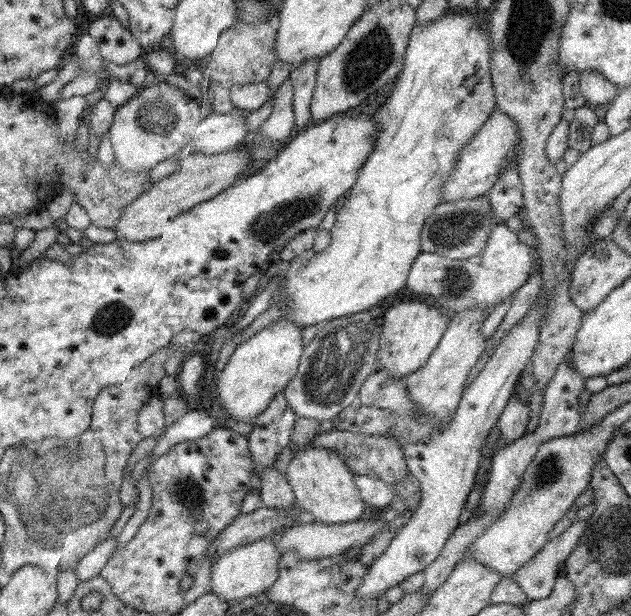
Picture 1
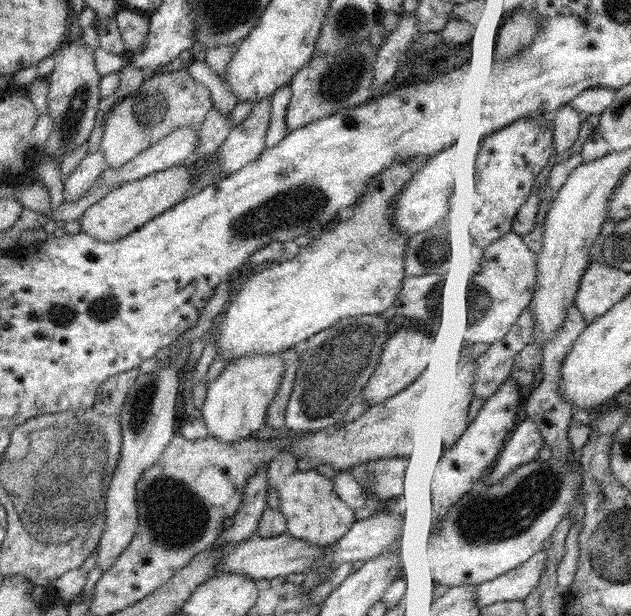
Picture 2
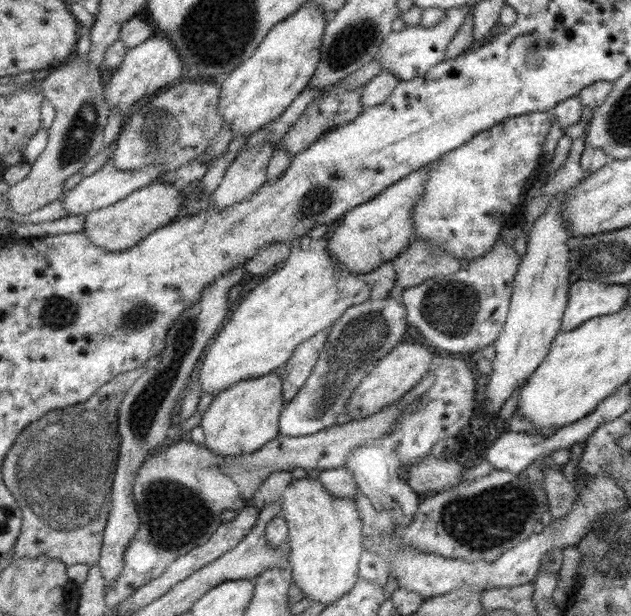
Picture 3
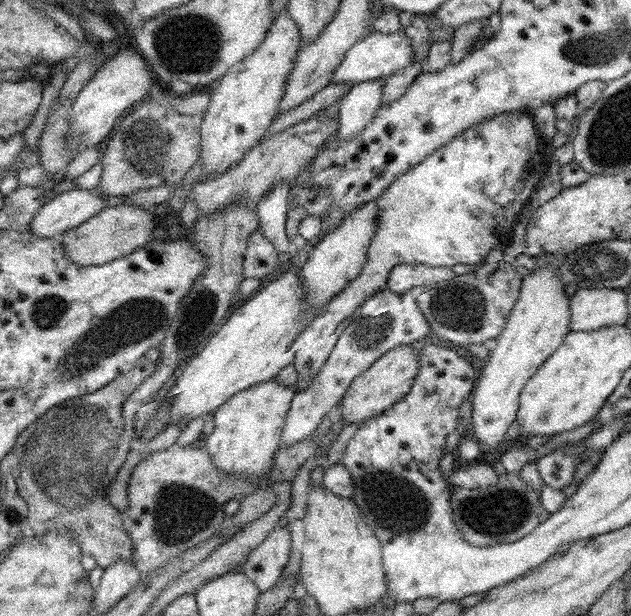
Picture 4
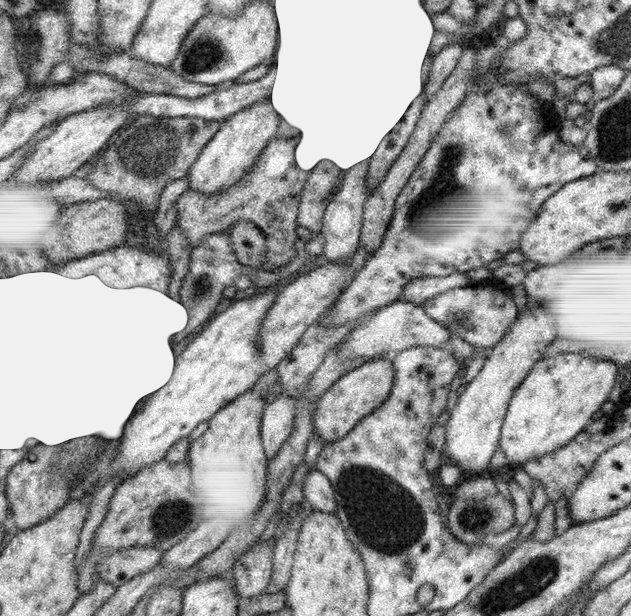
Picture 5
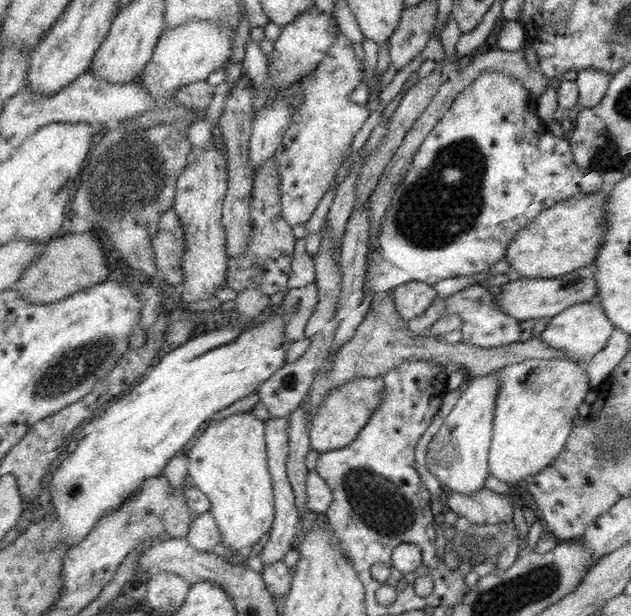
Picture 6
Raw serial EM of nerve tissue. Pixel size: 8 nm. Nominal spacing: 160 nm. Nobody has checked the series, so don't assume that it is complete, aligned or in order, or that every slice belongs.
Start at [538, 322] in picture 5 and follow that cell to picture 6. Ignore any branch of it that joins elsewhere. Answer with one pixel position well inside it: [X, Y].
[457, 454]

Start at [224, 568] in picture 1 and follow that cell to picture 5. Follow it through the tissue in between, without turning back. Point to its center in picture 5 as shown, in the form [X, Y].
[208, 614]

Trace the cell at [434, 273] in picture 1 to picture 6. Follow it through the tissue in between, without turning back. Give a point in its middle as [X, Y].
[481, 325]

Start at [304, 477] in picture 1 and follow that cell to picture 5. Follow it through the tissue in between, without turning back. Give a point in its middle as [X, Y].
[327, 596]

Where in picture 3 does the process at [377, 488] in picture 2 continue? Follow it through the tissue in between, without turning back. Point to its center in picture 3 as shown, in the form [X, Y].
[430, 474]

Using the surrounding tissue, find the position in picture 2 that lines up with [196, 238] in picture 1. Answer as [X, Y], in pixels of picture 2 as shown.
[174, 244]

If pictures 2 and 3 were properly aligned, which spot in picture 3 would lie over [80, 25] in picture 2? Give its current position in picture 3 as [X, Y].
[88, 30]

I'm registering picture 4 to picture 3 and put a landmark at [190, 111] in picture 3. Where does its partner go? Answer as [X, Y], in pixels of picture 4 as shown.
[180, 117]

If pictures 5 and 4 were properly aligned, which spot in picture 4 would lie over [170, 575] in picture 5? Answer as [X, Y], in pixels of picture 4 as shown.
[180, 573]

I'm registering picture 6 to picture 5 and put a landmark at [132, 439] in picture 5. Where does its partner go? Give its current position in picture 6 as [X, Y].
[128, 437]

